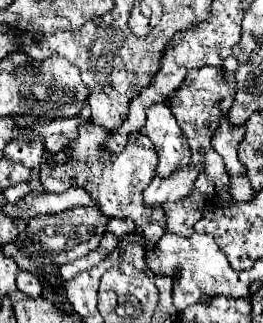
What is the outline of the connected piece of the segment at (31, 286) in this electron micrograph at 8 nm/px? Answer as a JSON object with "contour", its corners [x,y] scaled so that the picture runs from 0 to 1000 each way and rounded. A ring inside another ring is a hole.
{"contour":[[[72,836],[72,848],[65,848],[65,892],[87,898],[87,904],[103,904],[103,910],[125,916],[125,923],[156,916],[156,898],[163,898],[148,861],[141,861],[133,848],[87,842],[87,836]]]}

